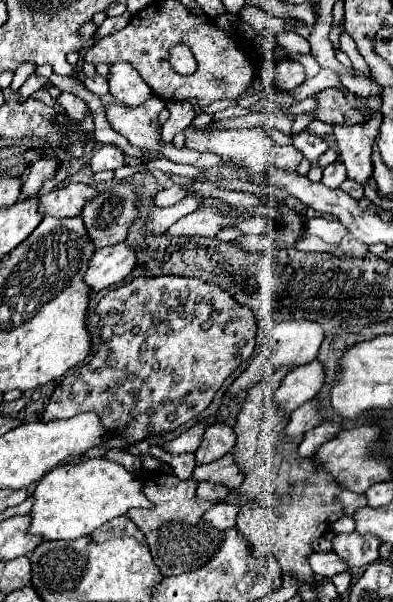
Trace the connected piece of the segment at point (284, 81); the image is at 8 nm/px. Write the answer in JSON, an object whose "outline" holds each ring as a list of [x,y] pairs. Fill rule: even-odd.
{"outline":[[[279,60],[275,68],[275,76],[277,76],[277,86],[281,90],[293,90],[305,80],[303,66],[295,60]]]}

